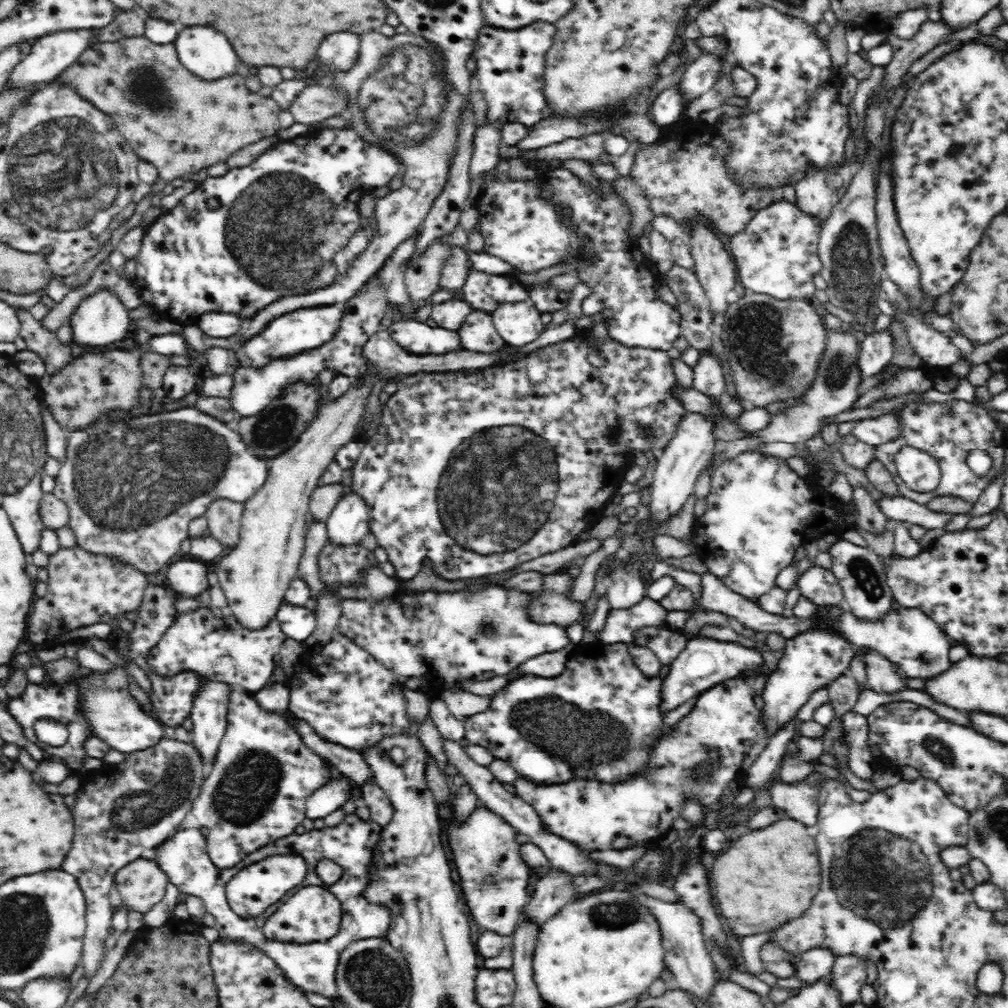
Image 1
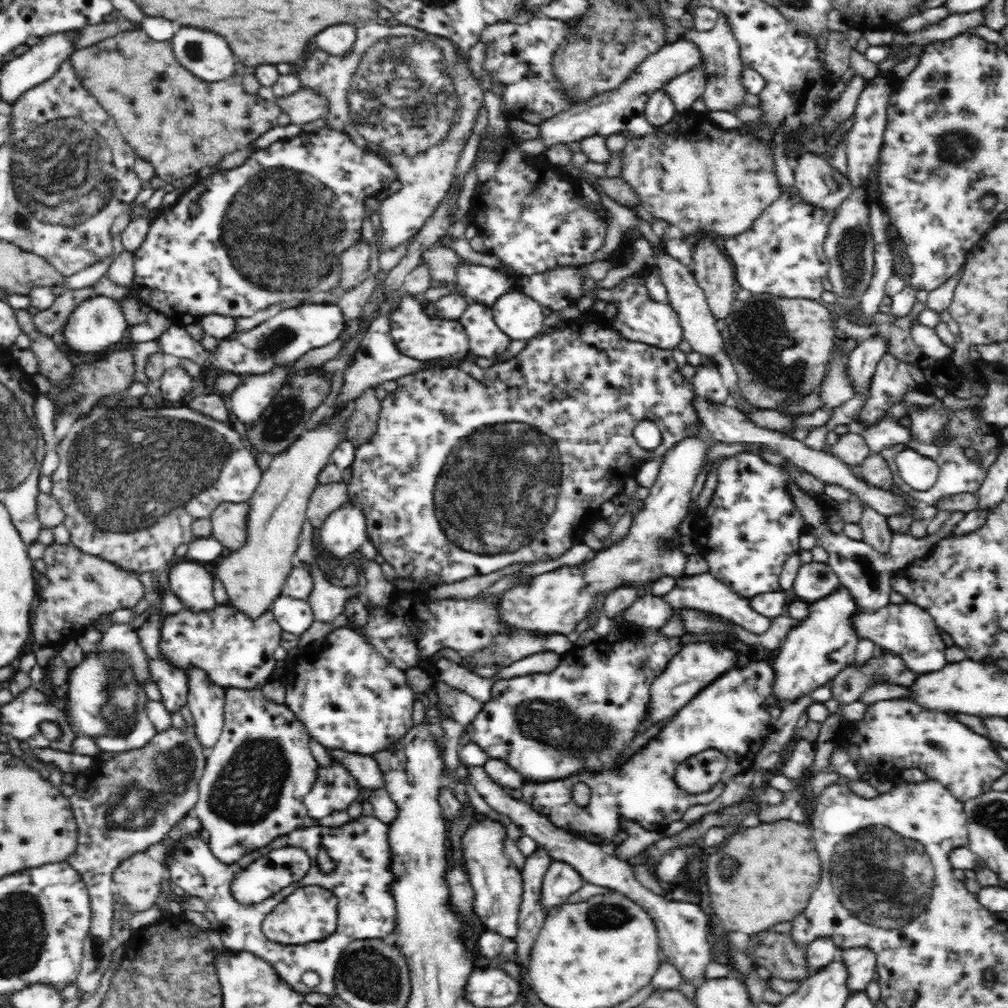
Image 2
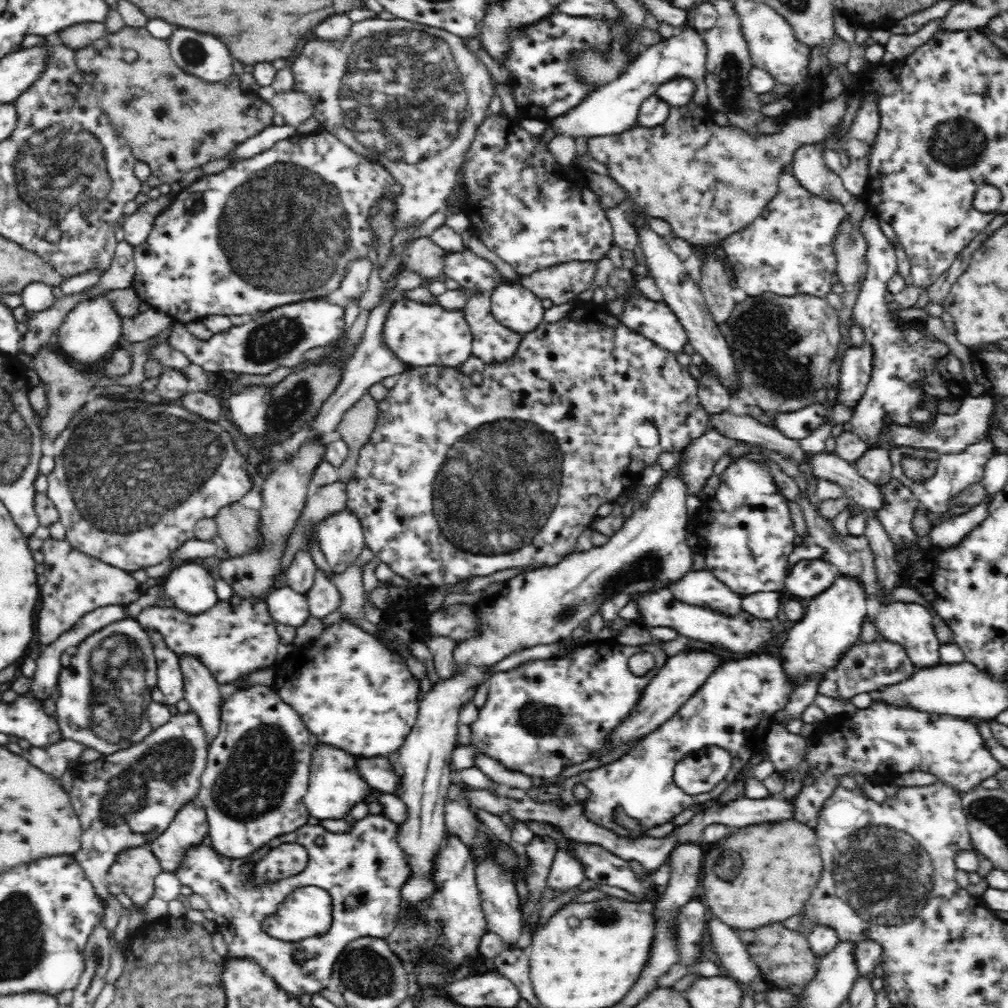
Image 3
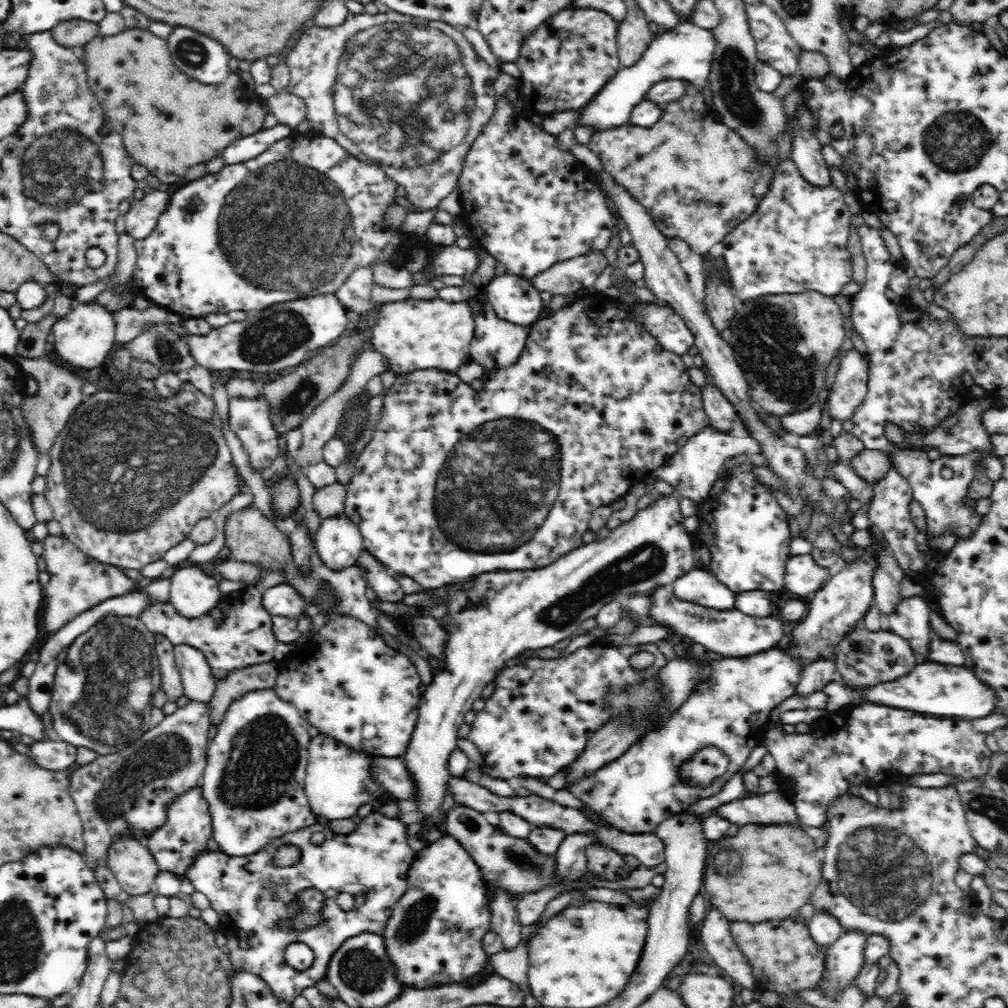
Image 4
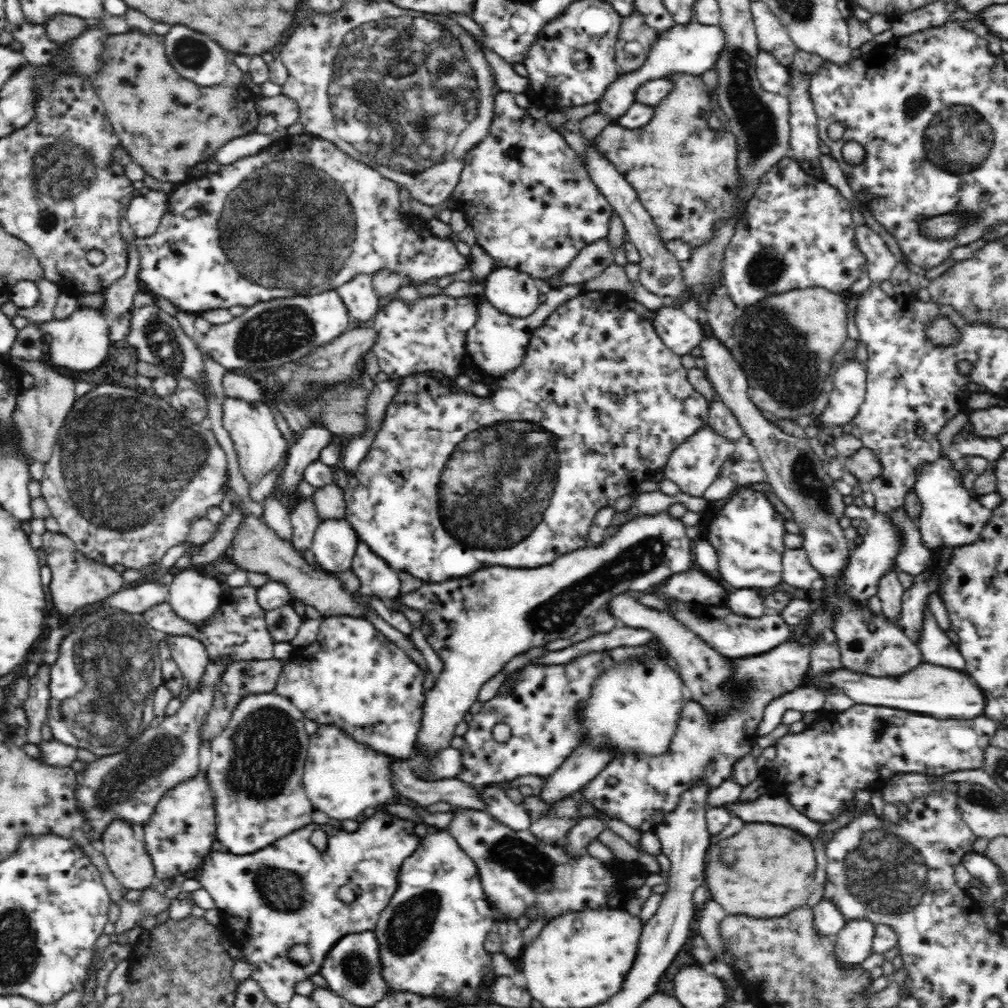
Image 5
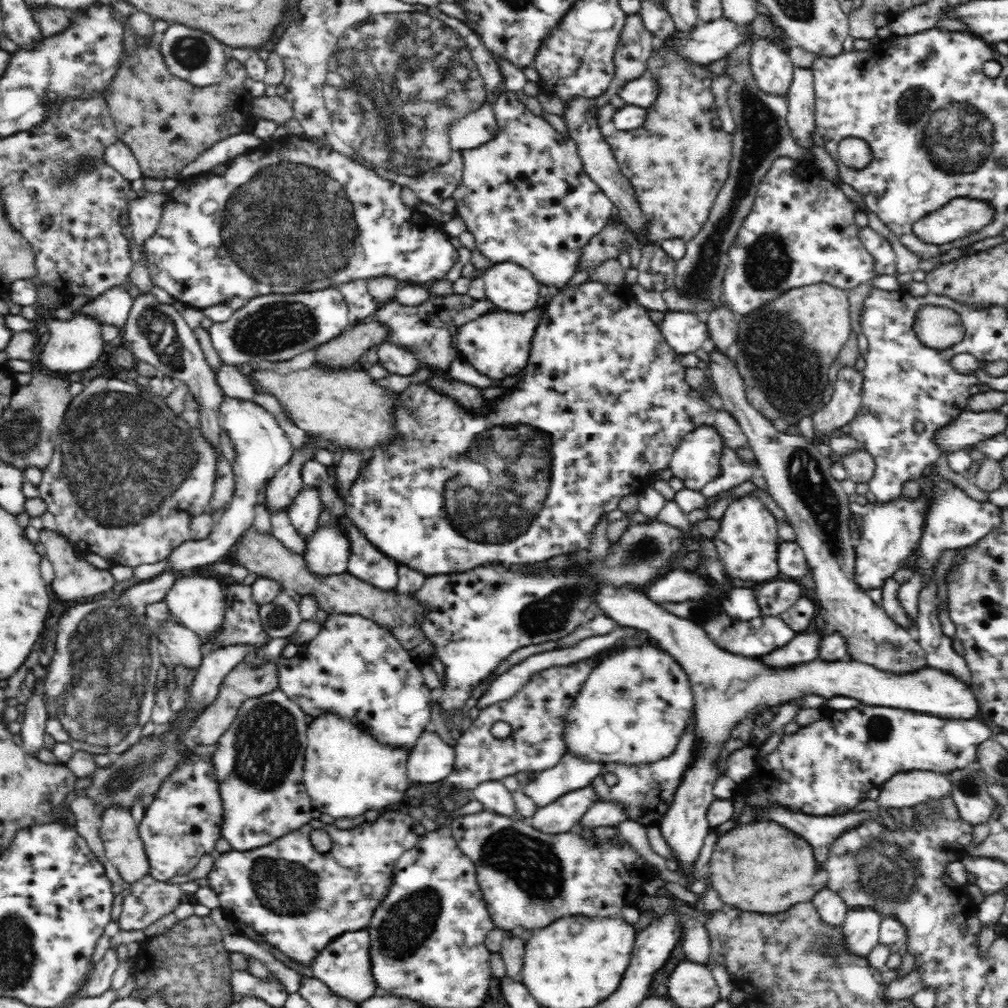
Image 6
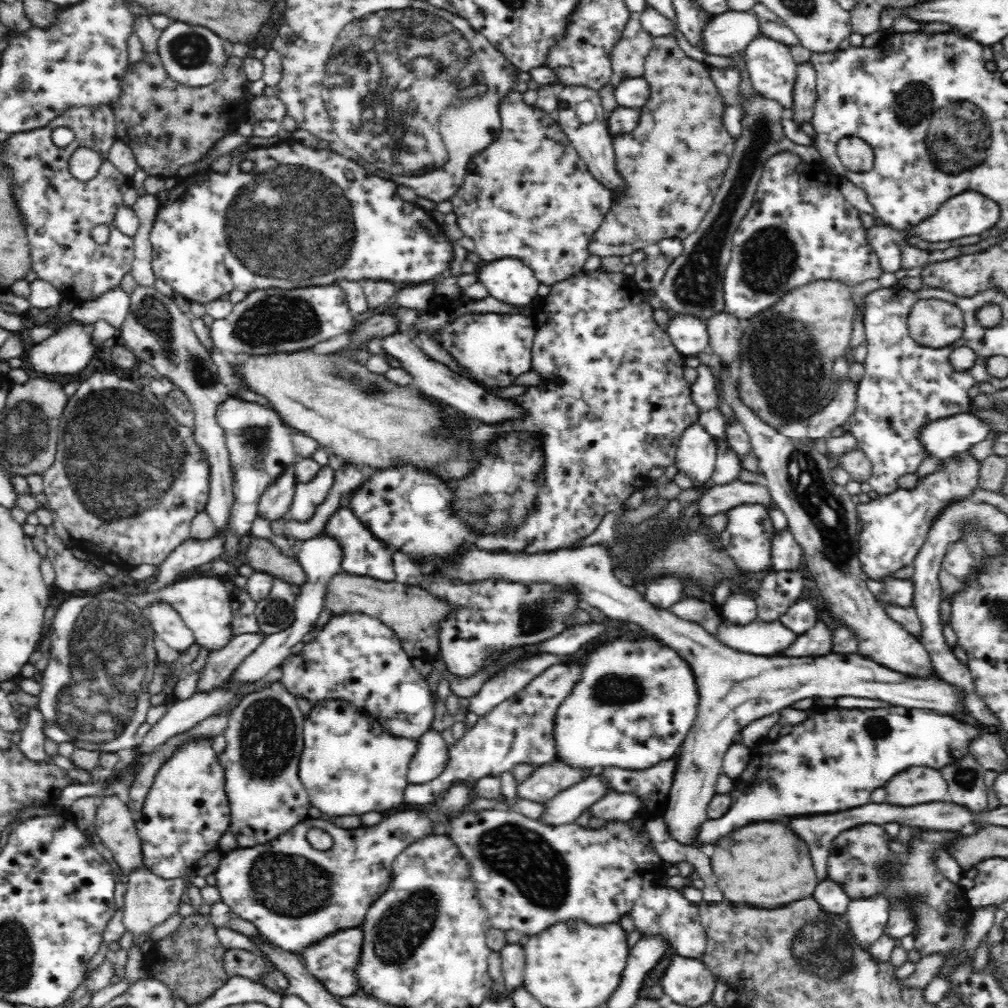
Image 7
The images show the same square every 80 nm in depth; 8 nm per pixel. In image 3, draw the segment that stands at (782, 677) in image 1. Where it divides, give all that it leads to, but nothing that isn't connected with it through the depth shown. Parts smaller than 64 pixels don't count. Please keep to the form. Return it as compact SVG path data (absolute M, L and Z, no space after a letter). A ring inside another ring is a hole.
M839 575L824 592L812 597L805 608L802 620L792 623L778 643L784 675L792 690L808 679L824 680L826 673L834 670L842 657L858 643L861 626L866 615L866 595L856 579Z

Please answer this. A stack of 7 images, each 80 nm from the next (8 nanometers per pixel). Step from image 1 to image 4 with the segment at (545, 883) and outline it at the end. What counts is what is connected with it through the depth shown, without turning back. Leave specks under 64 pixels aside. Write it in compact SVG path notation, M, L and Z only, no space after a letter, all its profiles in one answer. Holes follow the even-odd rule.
M570 835L560 844L556 852L555 876L553 880L578 880L586 876L587 857L585 849L597 843L592 835Z

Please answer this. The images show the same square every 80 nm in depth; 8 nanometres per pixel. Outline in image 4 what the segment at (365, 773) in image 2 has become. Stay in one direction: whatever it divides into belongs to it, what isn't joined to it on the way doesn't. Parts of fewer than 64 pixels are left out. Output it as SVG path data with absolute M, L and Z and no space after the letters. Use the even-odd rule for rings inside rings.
M374 757L373 773L374 779L395 798L408 800L416 794L416 783L400 757Z

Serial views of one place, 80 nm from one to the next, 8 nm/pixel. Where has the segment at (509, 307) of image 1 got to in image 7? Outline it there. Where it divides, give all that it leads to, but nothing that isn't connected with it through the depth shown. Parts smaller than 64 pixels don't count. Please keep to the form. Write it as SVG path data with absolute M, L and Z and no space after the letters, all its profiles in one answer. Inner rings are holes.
M516 257L490 261L477 269L477 273L488 294L500 302L525 307L540 301L537 296L539 280L528 265Z

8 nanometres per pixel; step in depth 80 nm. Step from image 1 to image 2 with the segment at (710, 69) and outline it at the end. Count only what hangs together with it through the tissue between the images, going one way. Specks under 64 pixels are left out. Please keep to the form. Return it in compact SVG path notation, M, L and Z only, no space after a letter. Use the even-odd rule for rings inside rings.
M703 61L698 62L692 70L671 79L664 86L679 112L692 108L694 101L703 95L707 85L707 72L704 70L705 63Z

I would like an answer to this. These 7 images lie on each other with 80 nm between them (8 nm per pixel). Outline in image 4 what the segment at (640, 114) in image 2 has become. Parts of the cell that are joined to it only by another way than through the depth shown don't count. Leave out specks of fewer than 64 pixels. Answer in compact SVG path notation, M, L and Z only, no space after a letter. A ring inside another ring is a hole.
M688 20L664 34L657 34L634 66L621 66L619 71L602 86L602 90L577 111L573 123L575 128L586 127L595 133L630 124L634 107L647 98L651 86L666 79L682 79L703 92L708 86L712 56L714 56L712 31L700 28Z

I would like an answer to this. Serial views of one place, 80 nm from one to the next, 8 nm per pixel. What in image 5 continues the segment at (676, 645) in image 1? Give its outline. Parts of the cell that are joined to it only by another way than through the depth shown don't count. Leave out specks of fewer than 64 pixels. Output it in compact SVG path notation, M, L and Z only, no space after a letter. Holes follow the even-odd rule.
M655 643L638 646L619 646L613 649L580 654L568 664L530 664L506 675L502 689L492 699L483 702L481 711L473 715L469 729L463 735L467 749L462 751L463 768L457 779L472 787L487 786L494 783L508 784L515 779L543 781L548 778L576 750L576 704L584 700L588 684L596 680L596 672L608 664L608 660L620 660L620 656L636 656L636 652L663 651ZM496 724L507 724L510 737L499 742L492 731Z

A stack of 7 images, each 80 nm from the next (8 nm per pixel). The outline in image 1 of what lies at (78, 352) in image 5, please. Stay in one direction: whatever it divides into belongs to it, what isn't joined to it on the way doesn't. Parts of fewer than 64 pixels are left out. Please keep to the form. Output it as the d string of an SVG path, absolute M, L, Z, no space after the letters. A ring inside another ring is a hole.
M98 290L74 304L73 315L70 318L72 325L72 342L82 346L105 347L118 343L130 332L132 321L128 317L130 309L111 290Z

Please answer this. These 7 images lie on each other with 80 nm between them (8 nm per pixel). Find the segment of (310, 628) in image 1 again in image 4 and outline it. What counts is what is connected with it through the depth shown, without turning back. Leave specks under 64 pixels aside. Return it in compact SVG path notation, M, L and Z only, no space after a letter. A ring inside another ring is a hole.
M288 583L278 584L267 589L263 593L263 605L267 612L272 616L280 616L289 620L299 620L303 615L306 615L306 606L309 603L293 586Z

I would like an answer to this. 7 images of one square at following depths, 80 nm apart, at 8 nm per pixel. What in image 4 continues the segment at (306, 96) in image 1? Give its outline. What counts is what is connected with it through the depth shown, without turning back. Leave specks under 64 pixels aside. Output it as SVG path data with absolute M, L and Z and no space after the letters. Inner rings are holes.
M278 91L263 102L269 112L278 119L279 124L290 126L292 130L305 119L305 102L299 96Z

